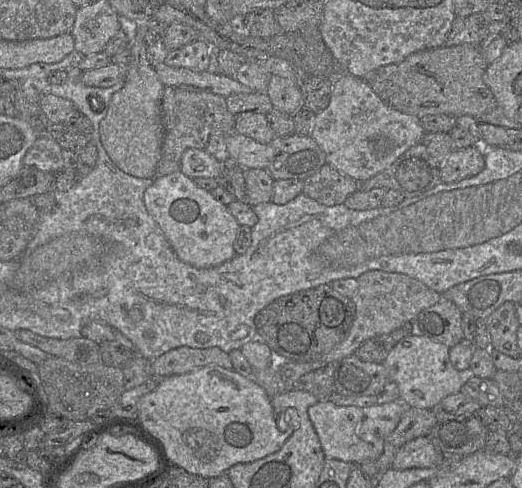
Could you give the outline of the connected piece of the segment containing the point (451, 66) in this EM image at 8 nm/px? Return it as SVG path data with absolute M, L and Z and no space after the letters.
M442 46L411 54L401 62L386 65L369 72L362 79L385 104L405 114L419 118L432 114L480 117L491 113L497 107L497 102L491 90L484 82L487 65L489 64L485 62L482 56L482 49L478 46Z

